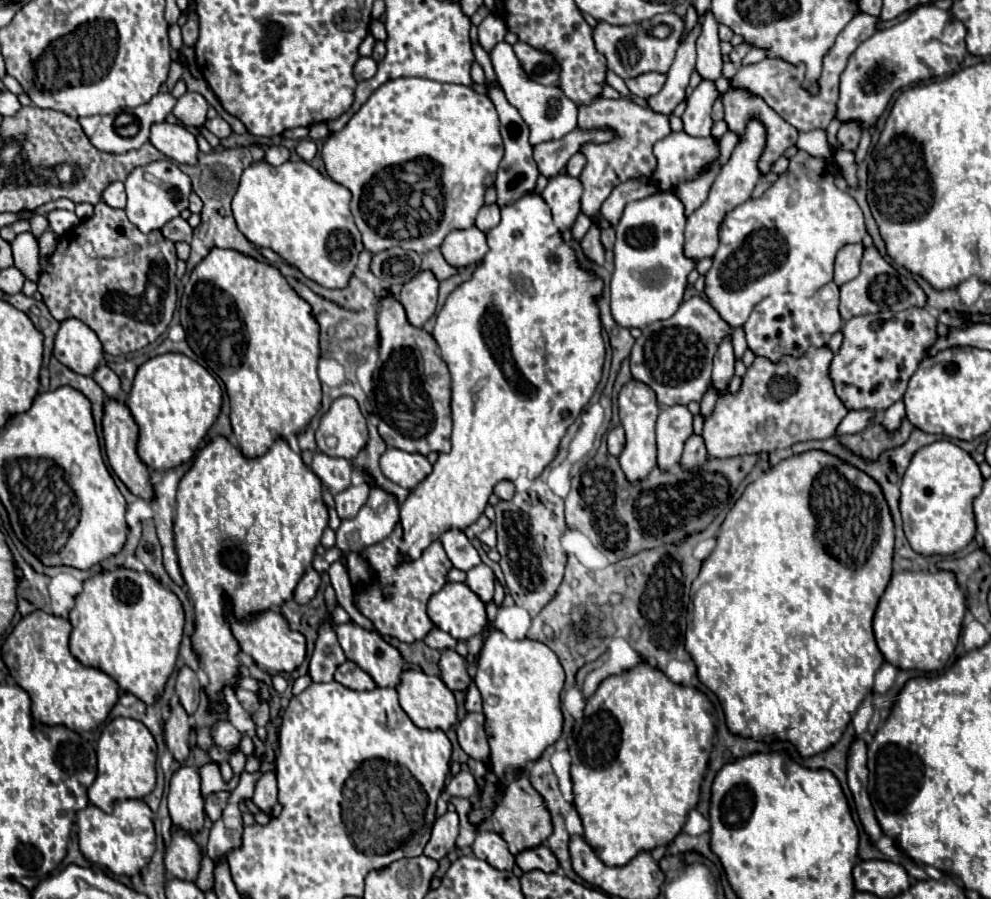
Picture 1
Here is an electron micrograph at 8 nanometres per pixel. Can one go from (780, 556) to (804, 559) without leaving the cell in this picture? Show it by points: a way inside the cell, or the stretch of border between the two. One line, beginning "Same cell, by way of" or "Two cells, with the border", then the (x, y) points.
Same cell, by way of (792, 557)

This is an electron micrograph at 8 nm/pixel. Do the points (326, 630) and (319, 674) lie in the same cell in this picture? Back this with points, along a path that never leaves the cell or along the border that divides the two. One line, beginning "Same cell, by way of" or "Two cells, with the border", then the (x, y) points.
Same cell, by way of (317, 669)

